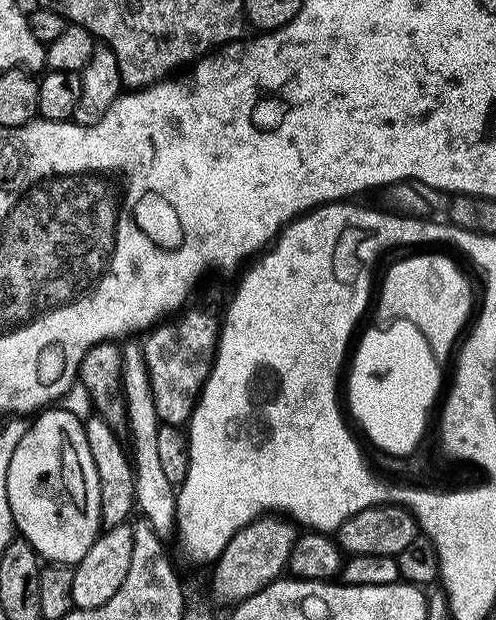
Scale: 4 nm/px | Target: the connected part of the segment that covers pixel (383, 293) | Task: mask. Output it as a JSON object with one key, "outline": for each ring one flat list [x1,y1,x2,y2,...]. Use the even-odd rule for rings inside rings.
{"outline":[[419,240,413,250,403,250,405,264,395,272,387,272,381,280,379,294,375,298,375,319,380,316,425,316,425,312,429,312,429,316,465,316,472,321,479,292,475,282,465,282,461,277,465,268,457,266,451,246,453,244,449,240,429,240,429,244]]}

